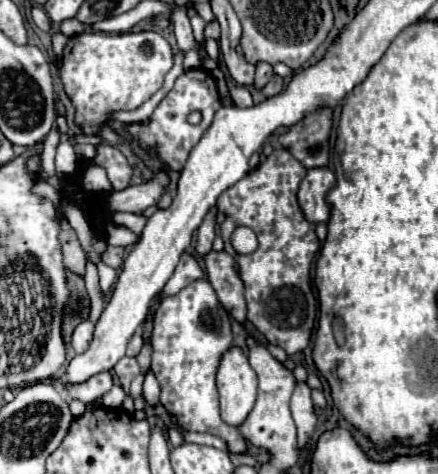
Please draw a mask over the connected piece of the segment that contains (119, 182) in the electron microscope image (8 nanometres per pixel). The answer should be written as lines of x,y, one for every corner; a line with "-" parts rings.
98,145
96,147
96,155
94,155
94,159
90,163
106,169
108,181
112,183
114,191
120,191
120,189
124,189
124,187
130,185
132,167
130,167
128,159
116,147

